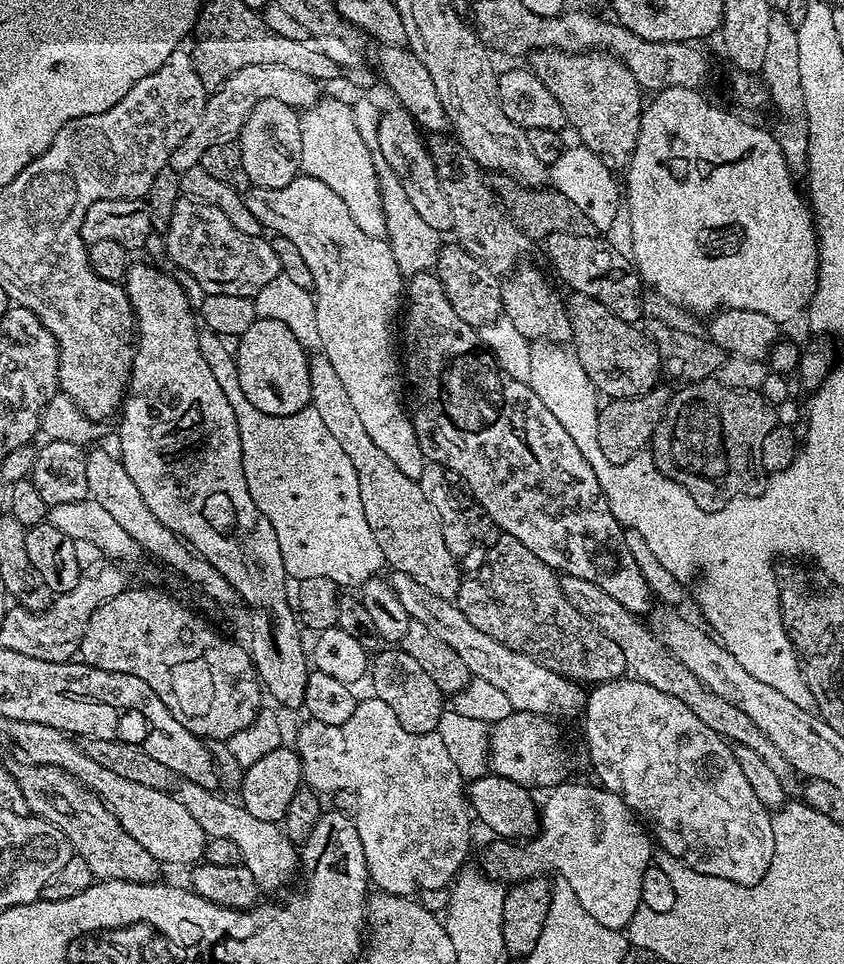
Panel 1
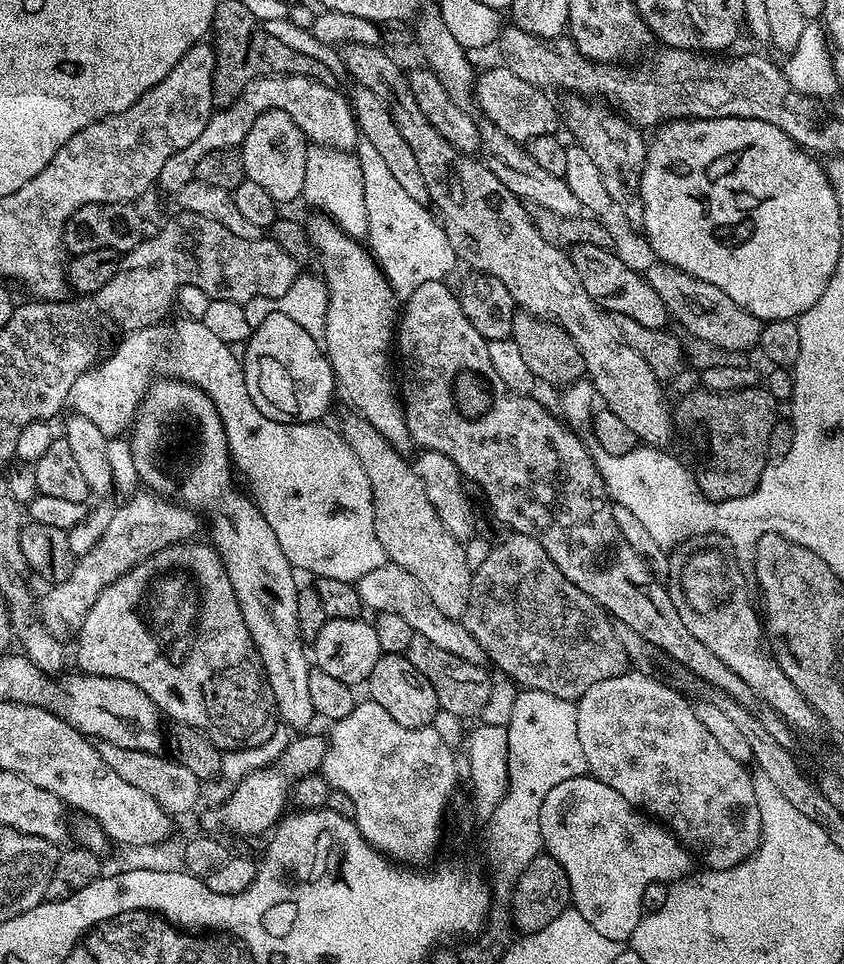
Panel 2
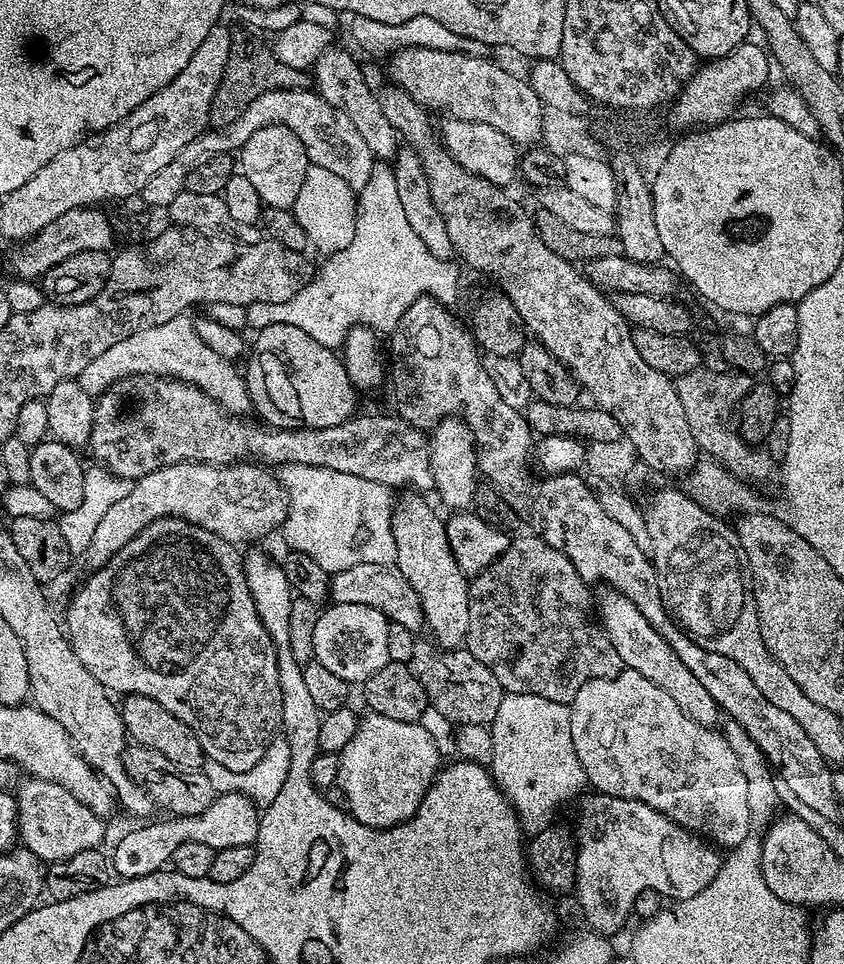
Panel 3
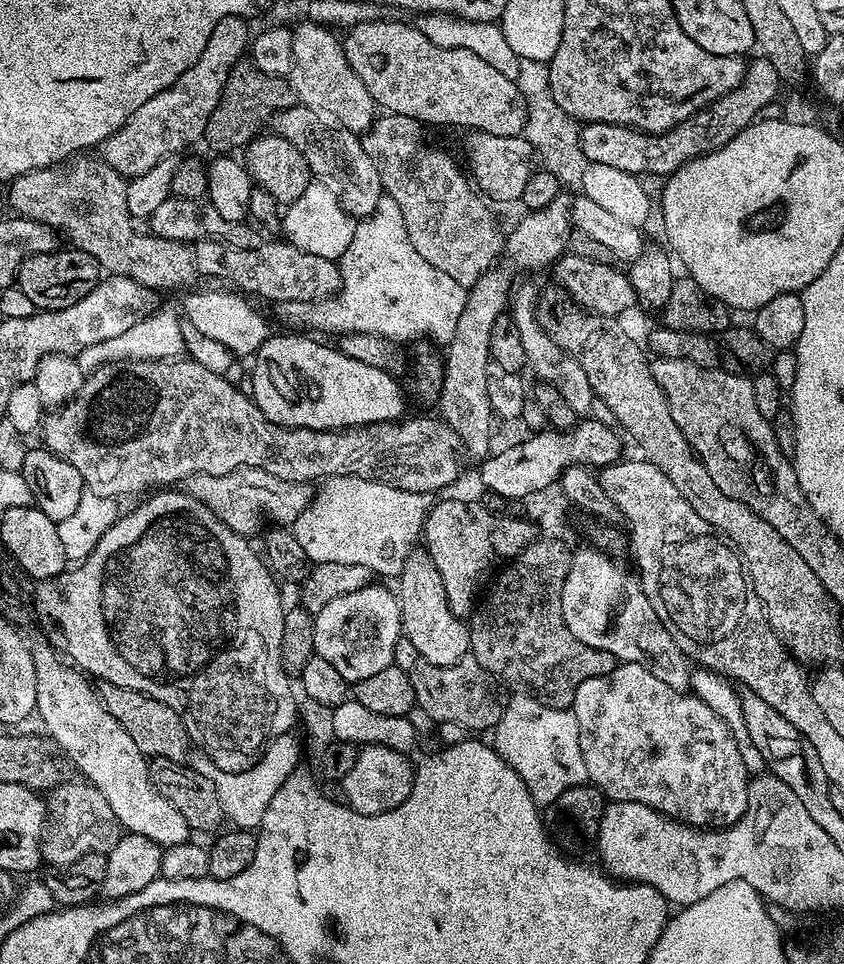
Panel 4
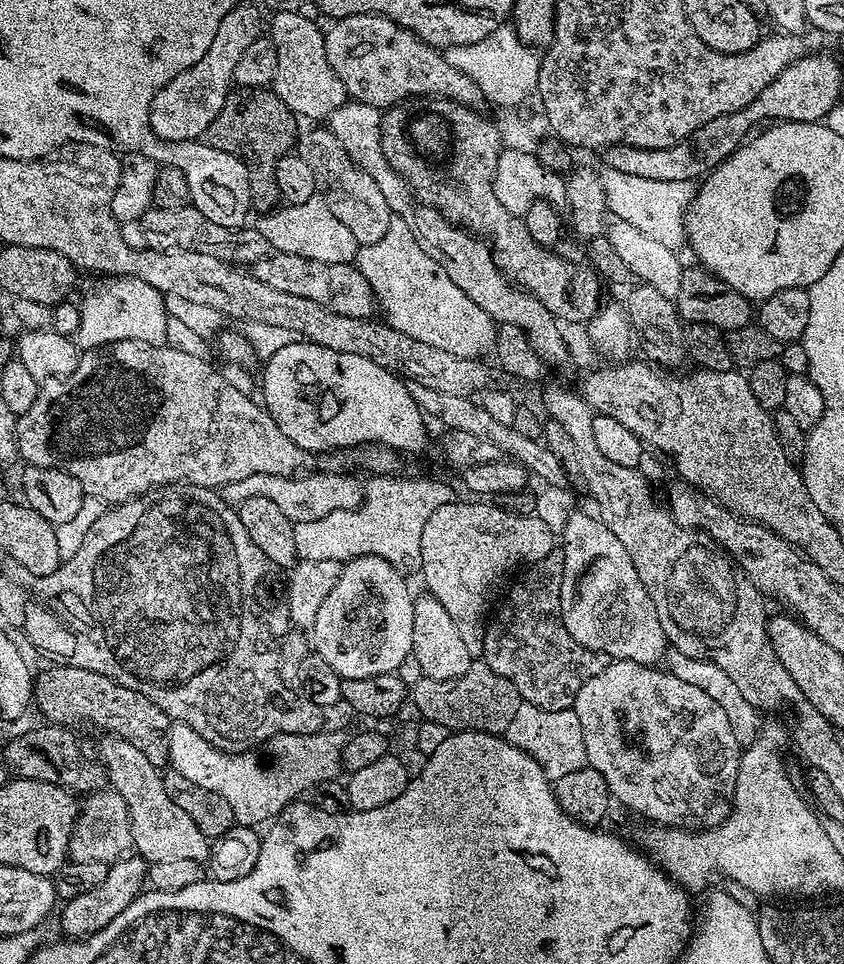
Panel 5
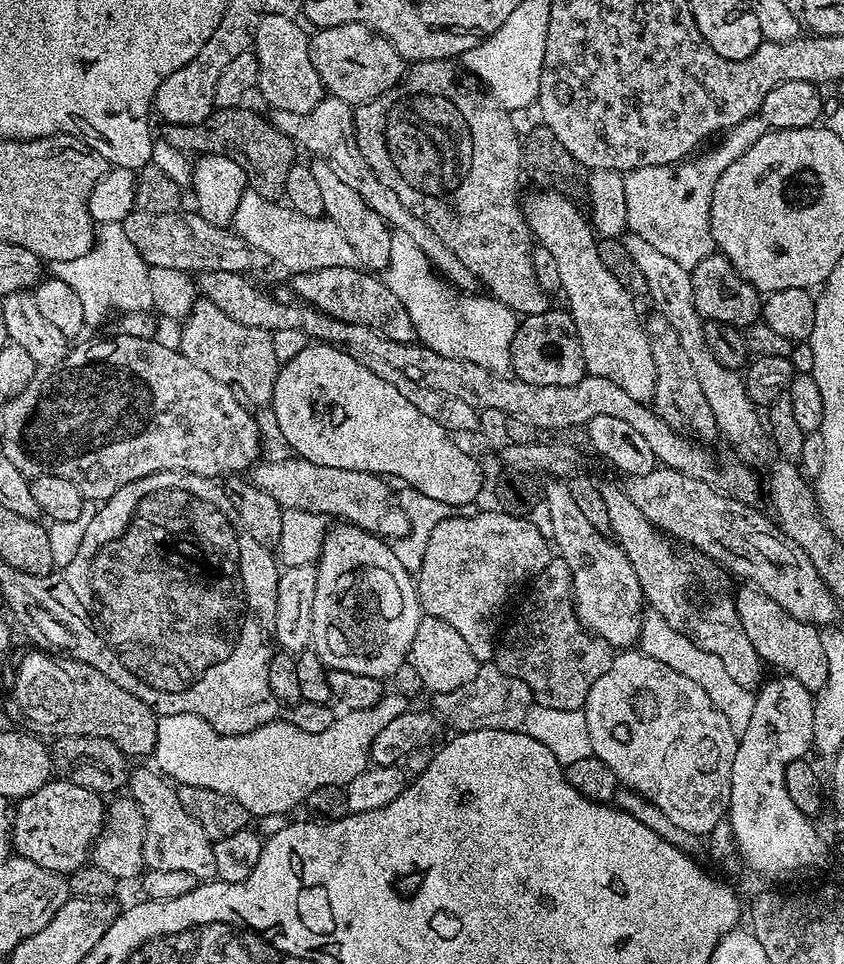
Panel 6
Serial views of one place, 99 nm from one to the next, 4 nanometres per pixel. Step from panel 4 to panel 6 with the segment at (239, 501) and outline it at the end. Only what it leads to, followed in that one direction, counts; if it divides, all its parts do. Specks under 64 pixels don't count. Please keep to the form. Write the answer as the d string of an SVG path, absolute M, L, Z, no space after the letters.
M299 458L291 459L272 460L269 464L260 462L250 472L252 484L270 494L283 509L306 510L310 514L335 518L337 521L353 524L354 527L372 532L375 536L381 538L396 540L407 532L408 519L406 518L406 510L400 505L397 493L395 491L392 493L392 488L388 485L391 483L385 477L377 476L374 472L338 470L334 466L318 466L314 462L306 462Z

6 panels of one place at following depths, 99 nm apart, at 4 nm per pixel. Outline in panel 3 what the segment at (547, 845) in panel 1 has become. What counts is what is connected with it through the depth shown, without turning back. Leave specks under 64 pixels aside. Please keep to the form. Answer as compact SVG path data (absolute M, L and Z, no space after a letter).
M593 791L592 796L584 794L579 797L580 809L576 812L576 824L574 823L574 835L576 838L576 883L574 885L574 897L580 903L580 912L584 915L584 920L589 929L593 933L599 934L605 938L612 938L612 935L623 926L628 920L628 915L633 915L634 905L639 896L644 892L656 892L661 898L667 898L669 901L675 902L685 900L686 898L694 898L694 894L702 894L702 890L706 890L706 886L710 886L710 882L714 882L714 878L720 872L722 856L719 851L709 841L702 836L697 836L695 832L691 832L688 828L683 828L680 824L676 824L670 818L666 818L658 810L654 810L650 806L646 806L642 802L634 802L626 798L614 798L608 796L604 792Z

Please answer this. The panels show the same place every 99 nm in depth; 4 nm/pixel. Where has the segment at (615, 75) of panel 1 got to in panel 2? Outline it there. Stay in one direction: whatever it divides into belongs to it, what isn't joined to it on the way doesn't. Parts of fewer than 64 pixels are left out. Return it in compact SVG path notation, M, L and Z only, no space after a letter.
M575 94L569 95L565 100L568 101L562 104L562 116L566 121L566 128L568 124L573 138L576 139L573 141L579 148L586 150L590 158L594 158L594 166L598 166L598 174L602 174L602 182L606 185L608 197L612 202L618 203L632 225L639 225L644 219L640 187L642 170L648 157L645 133L619 111L609 110L603 103L593 102Z

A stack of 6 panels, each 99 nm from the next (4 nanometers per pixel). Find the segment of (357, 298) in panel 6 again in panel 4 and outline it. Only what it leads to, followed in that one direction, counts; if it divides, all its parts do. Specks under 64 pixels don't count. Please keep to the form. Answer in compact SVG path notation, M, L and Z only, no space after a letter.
M200 242L195 245L196 266L208 276L221 276L229 280L233 289L276 304L282 302L312 302L327 300L340 291L340 266L337 261L318 258L306 250L287 242L268 244L261 242L257 248L229 248L219 242Z

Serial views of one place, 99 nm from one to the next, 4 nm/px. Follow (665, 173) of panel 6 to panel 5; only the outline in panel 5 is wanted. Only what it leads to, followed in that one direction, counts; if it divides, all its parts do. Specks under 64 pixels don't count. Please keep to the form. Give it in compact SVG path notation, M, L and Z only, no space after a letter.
M604 168L600 172L600 181L612 216L630 222L630 226L638 226L638 230L644 231L649 238L662 242L662 246L670 246L674 250L685 247L684 215L688 213L697 189L693 181L653 182L650 178L621 174L613 168Z

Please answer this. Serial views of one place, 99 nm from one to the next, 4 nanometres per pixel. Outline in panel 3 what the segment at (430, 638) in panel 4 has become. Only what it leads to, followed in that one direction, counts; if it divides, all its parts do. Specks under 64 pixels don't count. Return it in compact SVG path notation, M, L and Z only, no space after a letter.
M408 490L395 497L392 506L392 533L396 547L395 567L414 586L414 594L418 594L420 608L424 611L424 624L429 628L431 639L439 647L449 650L461 647L467 641L470 630L470 598L468 597L469 577L458 566L454 554L450 550L450 542L446 538L445 521L423 500L421 493Z

